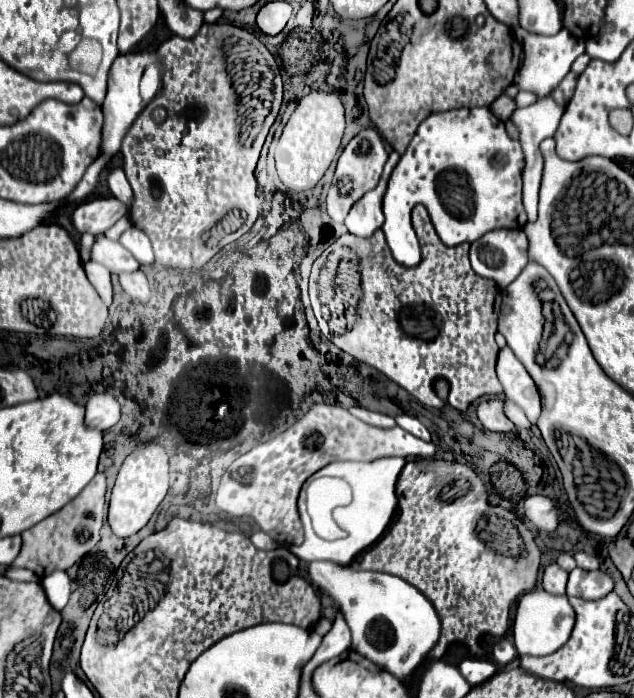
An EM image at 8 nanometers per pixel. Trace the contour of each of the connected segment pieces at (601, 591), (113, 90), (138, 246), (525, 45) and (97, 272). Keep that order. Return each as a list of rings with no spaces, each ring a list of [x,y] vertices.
[[[575,567],[569,573],[567,595],[581,599],[601,599],[613,591],[613,579],[603,571],[585,571]]]
[[[155,49],[151,51],[143,51],[143,53],[127,53],[127,55],[119,55],[109,71],[109,89],[107,89],[107,97],[103,103],[103,115],[105,115],[105,125],[103,125],[103,143],[101,143],[101,153],[107,155],[115,155],[121,149],[121,139],[125,137],[127,129],[131,127],[133,119],[137,119],[137,115],[143,111],[143,107],[147,105],[139,93],[139,81],[143,71],[149,65],[157,65],[157,55]]]
[[[129,227],[123,235],[121,235],[121,245],[127,247],[141,265],[151,265],[153,263],[153,249],[149,243],[149,237],[137,229],[137,227]]]
[[[517,29],[515,31],[515,39],[522,45],[523,61],[514,77],[514,84],[521,91],[533,91],[537,93],[537,97],[545,97],[549,95],[557,83],[569,73],[571,63],[585,53],[585,41],[573,37],[569,31],[561,29],[557,35],[553,37],[545,37],[545,35],[535,35],[529,33],[525,29]]]
[[[85,263],[85,271],[87,271],[87,277],[89,277],[91,285],[99,293],[101,301],[109,307],[111,301],[113,301],[113,285],[111,285],[109,271],[105,267],[101,267],[99,263]]]

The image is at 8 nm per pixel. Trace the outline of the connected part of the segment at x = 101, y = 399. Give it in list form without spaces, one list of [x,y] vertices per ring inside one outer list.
[[[99,393],[87,401],[87,415],[85,415],[87,427],[107,431],[117,421],[119,421],[119,401],[113,395]]]

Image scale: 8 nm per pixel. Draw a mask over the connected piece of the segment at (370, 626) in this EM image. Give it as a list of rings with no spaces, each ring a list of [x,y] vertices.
[[[313,561],[307,571],[313,585],[329,593],[339,603],[339,609],[351,629],[351,649],[381,665],[381,669],[389,671],[399,681],[407,681],[435,647],[441,633],[439,617],[425,595],[413,589],[407,581],[389,573],[353,571],[331,561]]]

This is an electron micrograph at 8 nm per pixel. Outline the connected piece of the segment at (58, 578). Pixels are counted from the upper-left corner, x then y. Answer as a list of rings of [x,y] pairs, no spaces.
[[[53,571],[51,575],[45,576],[41,584],[46,593],[49,603],[54,609],[61,611],[71,595],[71,580],[65,571]]]

